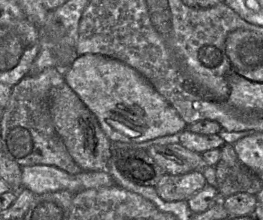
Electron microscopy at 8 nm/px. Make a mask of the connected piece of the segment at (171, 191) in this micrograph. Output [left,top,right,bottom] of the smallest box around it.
[155,170,207,201]

